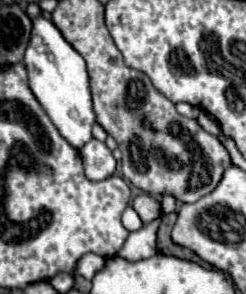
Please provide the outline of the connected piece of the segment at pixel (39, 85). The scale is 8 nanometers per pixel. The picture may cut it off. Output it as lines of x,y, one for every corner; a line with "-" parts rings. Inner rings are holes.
45,17
31,19
31,41
25,51
25,67
29,73
29,87
37,101
47,111
59,133
75,147
81,149
91,139
91,125
95,123
89,77
83,57
63,39
59,29

